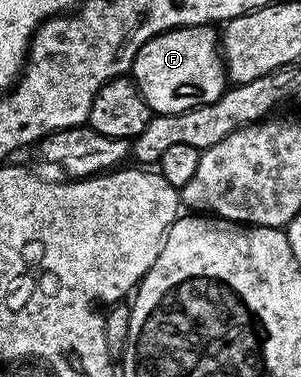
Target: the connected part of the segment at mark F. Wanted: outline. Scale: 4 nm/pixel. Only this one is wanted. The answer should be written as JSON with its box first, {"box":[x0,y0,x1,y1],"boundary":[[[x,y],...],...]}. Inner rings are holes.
{"box":[130,25,229,115],"boundary":[[[211,25],[178,27],[145,41],[130,74],[147,106],[157,115],[181,113],[217,101],[229,86],[221,54],[221,39]]]}

